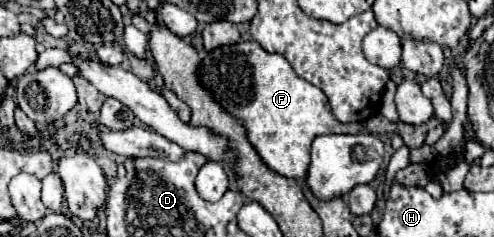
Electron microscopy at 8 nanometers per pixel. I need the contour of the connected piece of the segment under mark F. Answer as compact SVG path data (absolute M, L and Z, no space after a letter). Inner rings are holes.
M254 40L206 52L200 82L212 88L218 102L246 126L248 140L260 158L286 178L304 180L308 176L310 146L316 136L358 134L362 130L360 122L340 124L320 88L300 78L284 56L264 52Z

